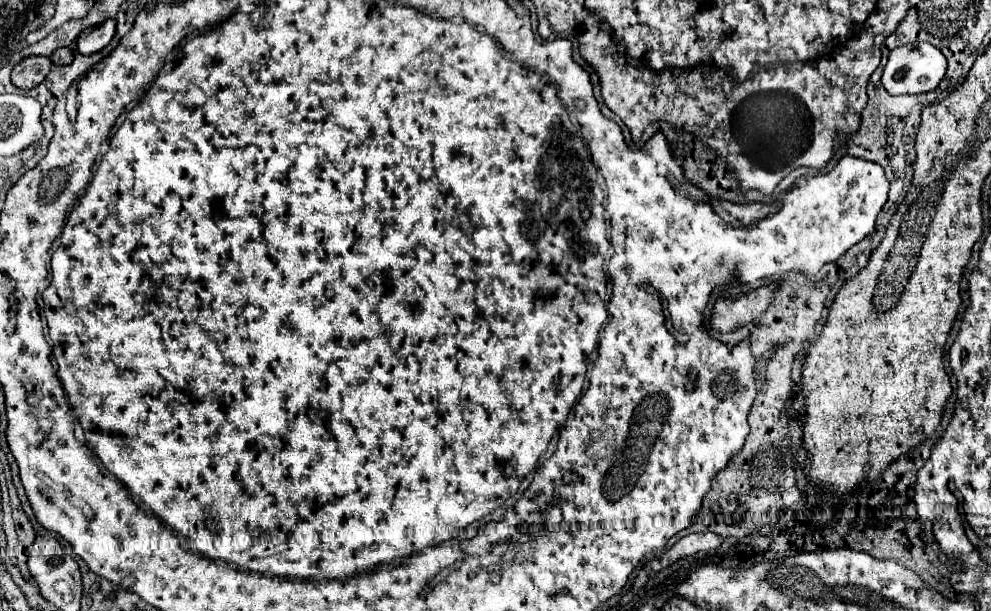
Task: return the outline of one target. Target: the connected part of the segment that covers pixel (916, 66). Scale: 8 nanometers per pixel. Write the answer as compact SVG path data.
M915 42L891 50L881 82L889 94L921 94L921 92L935 90L945 76L945 70L947 70L947 60L933 44Z

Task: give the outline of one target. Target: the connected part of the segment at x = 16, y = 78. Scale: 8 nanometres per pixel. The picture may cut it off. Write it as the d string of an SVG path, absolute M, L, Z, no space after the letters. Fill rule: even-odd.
M27 56L13 66L11 82L21 90L29 90L45 80L51 66L53 64L47 56Z

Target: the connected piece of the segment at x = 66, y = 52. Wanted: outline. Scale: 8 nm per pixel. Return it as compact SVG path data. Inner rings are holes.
M57 48L53 54L51 54L51 60L55 66L67 66L73 62L73 52L69 48Z

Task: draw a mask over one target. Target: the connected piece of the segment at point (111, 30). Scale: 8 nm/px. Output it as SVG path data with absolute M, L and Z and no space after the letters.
M105 20L99 26L91 26L83 30L77 38L77 50L81 54L95 54L105 48L115 36L115 20Z

